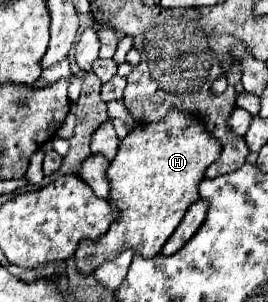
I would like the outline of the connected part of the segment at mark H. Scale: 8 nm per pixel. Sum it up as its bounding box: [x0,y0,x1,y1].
[75,111,221,275]

